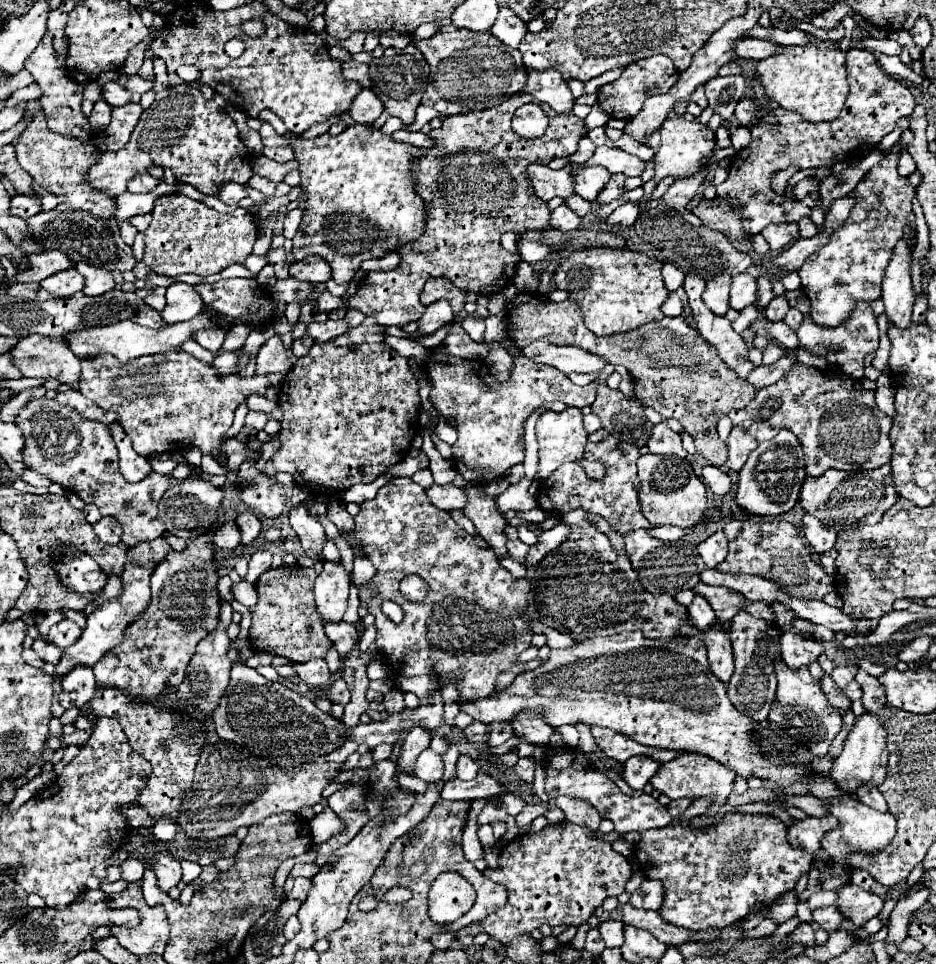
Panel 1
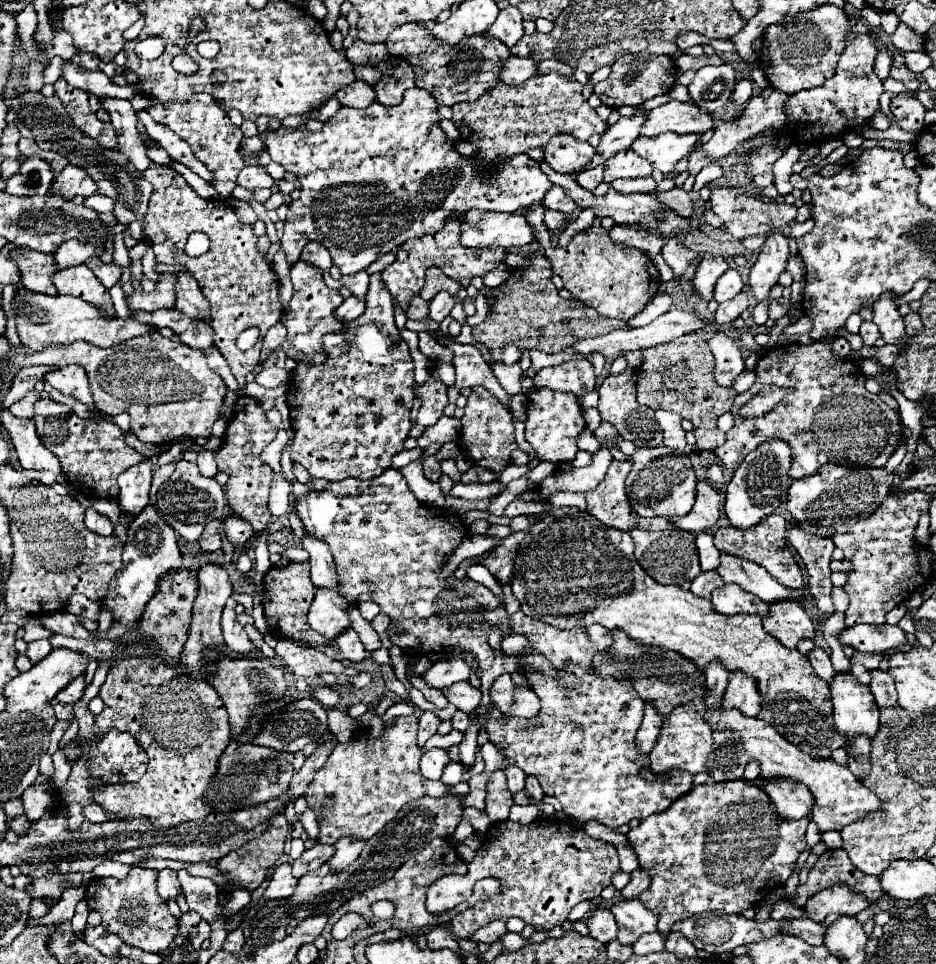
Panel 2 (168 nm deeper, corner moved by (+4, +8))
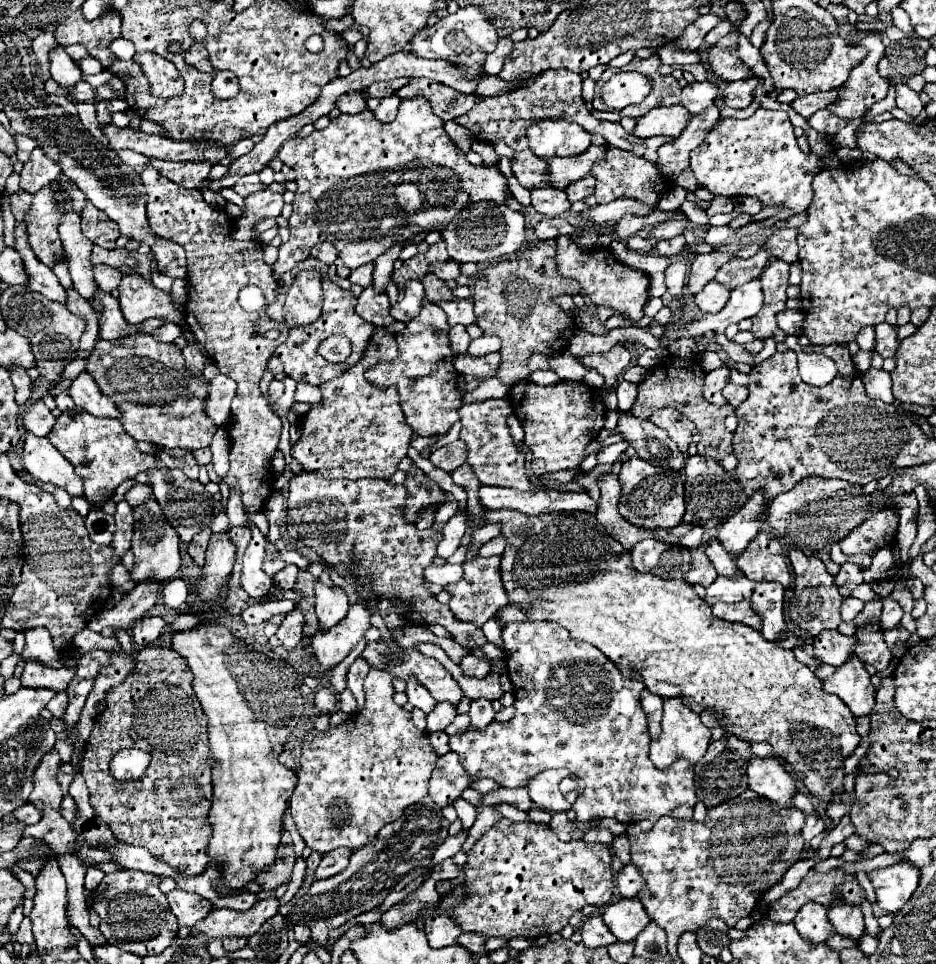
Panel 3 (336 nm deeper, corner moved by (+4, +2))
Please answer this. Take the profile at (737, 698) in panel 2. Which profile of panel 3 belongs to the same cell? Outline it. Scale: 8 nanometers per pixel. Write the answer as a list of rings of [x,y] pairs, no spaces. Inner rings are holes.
[[[727,735],[721,741],[713,741],[705,753],[705,757],[695,765],[695,793],[697,799],[705,807],[717,807],[721,803],[727,803],[735,797],[739,797],[743,791],[747,791],[745,781],[745,765],[751,755],[751,745],[747,741],[741,741],[739,737]]]

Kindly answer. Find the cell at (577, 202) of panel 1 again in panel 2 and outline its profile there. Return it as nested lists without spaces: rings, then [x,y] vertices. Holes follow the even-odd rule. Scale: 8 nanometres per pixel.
[[[557,185],[553,189],[549,189],[549,195],[545,195],[543,205],[549,207],[549,209],[563,211],[563,213],[571,213],[571,211],[577,209],[577,203],[569,195],[565,195],[565,191],[561,187],[557,187]]]

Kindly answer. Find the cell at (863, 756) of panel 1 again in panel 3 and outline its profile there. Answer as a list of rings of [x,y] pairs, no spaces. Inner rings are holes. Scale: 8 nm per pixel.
[[[851,655],[829,679],[823,681],[823,691],[837,695],[855,717],[869,715],[875,705],[875,687],[857,655]]]

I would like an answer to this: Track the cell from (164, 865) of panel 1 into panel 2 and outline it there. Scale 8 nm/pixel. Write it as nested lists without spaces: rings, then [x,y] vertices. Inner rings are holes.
[[[173,869],[157,871],[157,891],[165,901],[175,899],[179,895],[179,887],[181,885],[177,879],[177,871],[173,871]]]

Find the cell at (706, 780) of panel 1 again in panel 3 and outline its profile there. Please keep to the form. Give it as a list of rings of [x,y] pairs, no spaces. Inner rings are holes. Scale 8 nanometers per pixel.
[[[673,697],[673,699],[665,699],[665,709],[663,709],[663,721],[661,721],[661,737],[659,739],[651,739],[651,761],[657,769],[665,769],[669,767],[673,761],[677,761],[679,757],[689,759],[691,763],[697,763],[711,741],[711,731],[701,723],[699,713],[695,713],[693,709],[689,709],[681,697]]]

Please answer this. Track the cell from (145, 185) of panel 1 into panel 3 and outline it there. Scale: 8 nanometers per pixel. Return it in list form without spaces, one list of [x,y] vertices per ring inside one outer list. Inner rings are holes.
[[[81,83],[81,85],[75,85],[75,89],[69,89],[67,91],[69,97],[73,101],[81,101],[81,103],[95,103],[95,89],[89,85],[89,83]]]

